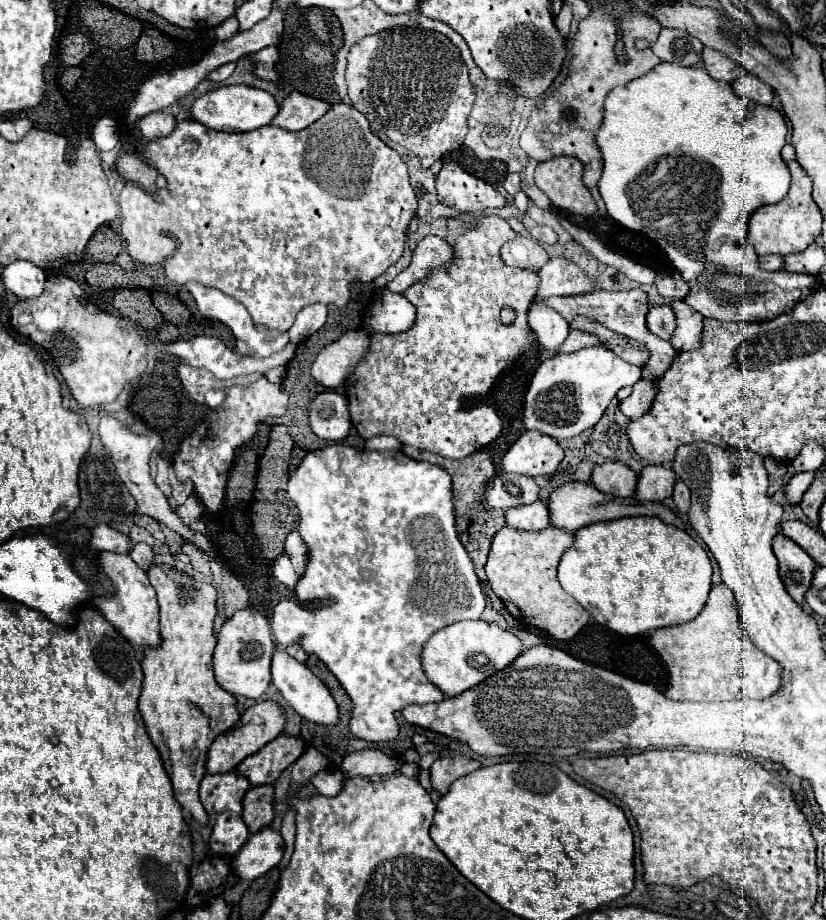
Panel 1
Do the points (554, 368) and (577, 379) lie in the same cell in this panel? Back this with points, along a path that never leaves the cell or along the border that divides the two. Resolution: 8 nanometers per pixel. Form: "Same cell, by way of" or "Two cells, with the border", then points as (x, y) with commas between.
Same cell, by way of (566, 375)

